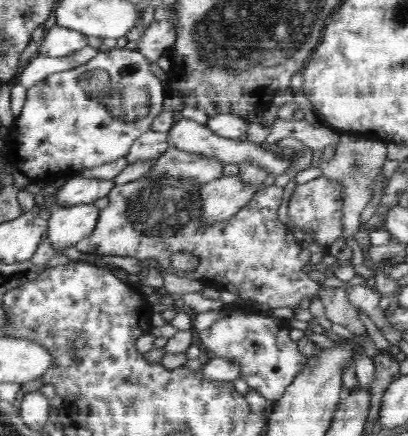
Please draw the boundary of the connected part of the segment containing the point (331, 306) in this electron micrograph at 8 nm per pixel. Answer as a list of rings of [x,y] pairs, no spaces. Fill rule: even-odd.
[[[339,286],[323,288],[318,300],[325,308],[325,317],[331,322],[342,325],[351,333],[361,334],[365,331],[365,324],[361,321],[362,314],[346,300],[346,291]]]

